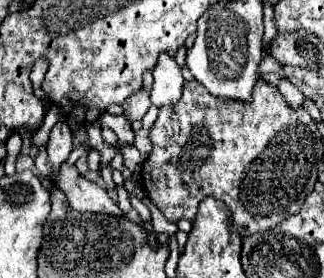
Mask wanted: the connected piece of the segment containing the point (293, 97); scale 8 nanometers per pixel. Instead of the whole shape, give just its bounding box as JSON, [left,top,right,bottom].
[276,78,304,110]

